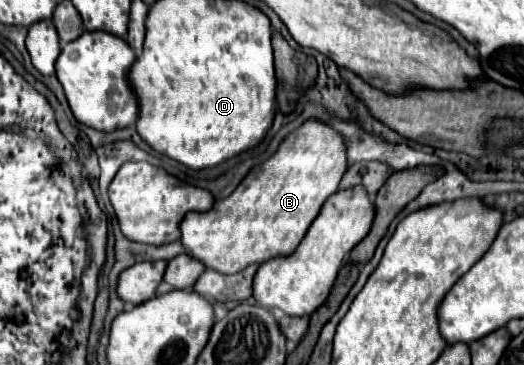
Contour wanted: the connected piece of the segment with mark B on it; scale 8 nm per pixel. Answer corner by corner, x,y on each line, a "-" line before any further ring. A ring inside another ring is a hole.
307,119
295,133
285,137
265,165
249,171
229,197
217,201
205,213
187,213
181,223
181,241
189,255
225,275
277,255
291,255
325,199
339,189
345,171
345,137
317,119

